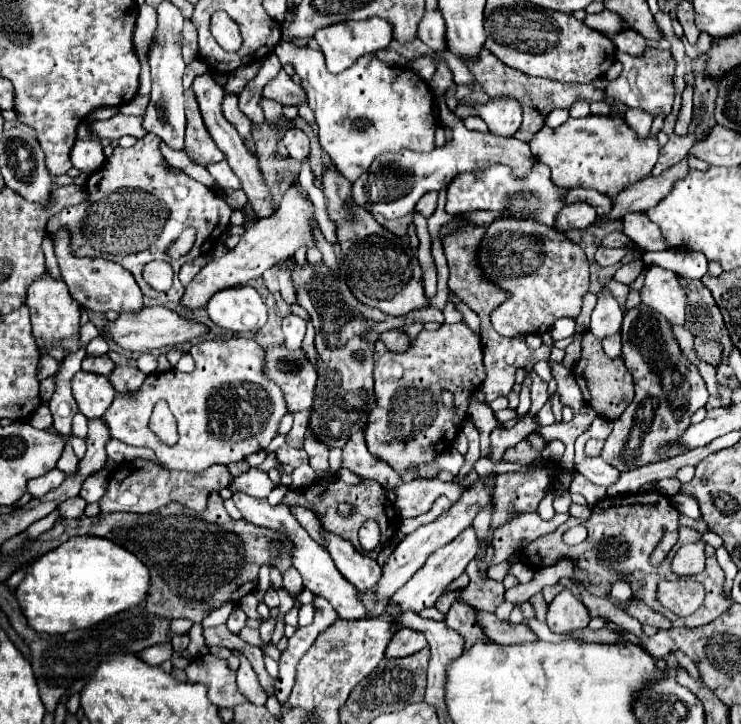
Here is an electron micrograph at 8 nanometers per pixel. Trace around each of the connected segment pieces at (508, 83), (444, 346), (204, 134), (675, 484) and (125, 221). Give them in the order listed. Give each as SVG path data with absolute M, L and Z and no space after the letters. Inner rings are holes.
M482 49L482 55L478 55L478 59L474 63L466 63L466 67L470 69L470 73L476 77L476 81L482 85L484 93L488 93L490 97L516 97L522 103L522 111L524 111L524 121L522 127L516 131L516 139L520 141L530 141L532 135L544 125L544 119L548 117L550 111L554 109L570 109L572 103L576 101L602 101L604 99L604 91L594 89L594 85L586 83L560 83L554 79L542 79L542 77L530 77L522 71L510 69L508 65L500 63L500 59L496 59L488 49Z
M466 323L442 325L436 331L422 331L420 341L416 341L406 353L392 353L384 347L382 341L374 343L374 391L376 391L376 409L368 415L368 425L364 429L368 451L382 457L394 471L402 473L408 467L418 469L418 477L432 477L436 469L430 465L446 447L452 445L458 435L458 419L466 415L468 395L480 387L484 381L484 365L482 365L482 345L478 337L466 327ZM440 389L450 389L456 397L458 413L454 415L446 407L442 407Z
M194 103L194 113L190 113L190 120L186 122L184 151L198 165L226 159L226 155L216 147L210 133L206 131L206 125L202 123L202 115L198 111L198 103Z
M665 478L662 479L660 481L658 481L658 484L656 486L656 490L657 487L660 491L663 492L664 495L668 495L668 497L673 497L675 494L677 494L679 492L679 489L681 487L681 483L673 478L673 480L671 480L670 478Z
M146 133L134 147L114 147L112 155L104 161L98 175L90 177L86 183L86 191L90 191L90 203L62 209L50 219L46 229L58 231L58 227L66 227L66 231L70 231L70 247L74 255L102 257L122 265L134 275L146 297L168 303L180 301L184 295L184 286L178 277L174 277L168 291L158 293L152 291L142 279L142 267L148 261L164 259L172 263L178 275L184 263L210 253L218 245L220 235L230 227L232 207L216 193L216 189L206 187L180 169L170 167L160 153L160 143L162 139L158 139L154 133ZM188 227L196 229L196 241L188 255L174 261L170 259L168 251L180 233Z

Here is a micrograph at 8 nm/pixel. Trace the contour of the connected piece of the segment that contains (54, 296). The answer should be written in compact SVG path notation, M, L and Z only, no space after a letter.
M50 275L36 279L28 287L26 305L30 307L34 341L42 341L42 347L38 347L42 355L46 355L46 347L62 347L64 355L76 353L80 349L80 305L70 297L66 283L54 281Z

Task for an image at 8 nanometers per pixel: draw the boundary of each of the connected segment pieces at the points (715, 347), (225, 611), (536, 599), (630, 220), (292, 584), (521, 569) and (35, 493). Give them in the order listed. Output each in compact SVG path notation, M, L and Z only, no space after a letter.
M696 339L694 345L696 345L698 355L700 355L704 361L712 363L714 367L722 361L722 347L720 347L716 341L700 341L700 339Z
M228 600L228 603L224 603L224 605L221 605L218 609L213 610L210 615L204 618L202 621L202 626L207 628L225 624L228 620L230 612L232 612L236 607L237 603Z
M536 593L536 595L530 599L530 603L532 603L534 611L536 611L536 619L542 621L542 623L546 623L546 609L548 609L548 605L546 605L542 593Z
M634 211L623 218L623 232L646 251L664 251L666 241L658 225L652 223L644 211Z
M292 567L290 571L286 571L284 575L284 587L288 589L288 593L292 595L292 599L298 603L298 595L302 593L302 589L304 589L304 583L302 583L302 577L300 577L300 573Z
M517 562L509 570L509 573L514 575L521 584L528 583L532 580L532 569L529 570L528 565L523 562Z
M52 469L52 471L48 471L48 473L42 475L42 477L30 479L30 483L28 483L28 493L32 495L32 499L38 499L38 497L42 499L48 491L56 489L62 481L64 481L64 473L60 473L58 469Z

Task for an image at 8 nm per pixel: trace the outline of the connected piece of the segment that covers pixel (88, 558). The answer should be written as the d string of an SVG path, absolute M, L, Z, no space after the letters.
M74 537L60 547L40 555L16 589L16 599L28 625L36 631L64 635L74 629L88 629L120 611L146 601L150 571L124 547L98 537Z

